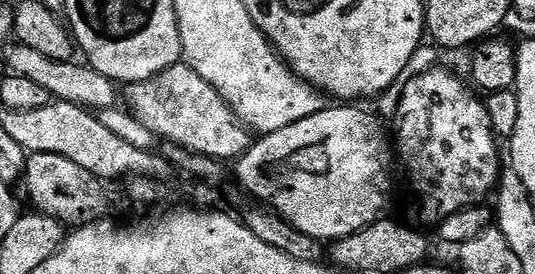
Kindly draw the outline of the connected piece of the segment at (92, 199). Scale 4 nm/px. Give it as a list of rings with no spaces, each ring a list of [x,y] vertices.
[[[30,154],[21,181],[24,186],[27,184],[27,197],[35,204],[32,206],[38,212],[57,219],[65,227],[90,225],[107,205],[107,197],[103,194],[104,182],[85,171],[85,167],[77,167],[77,163],[65,159],[65,155]]]

